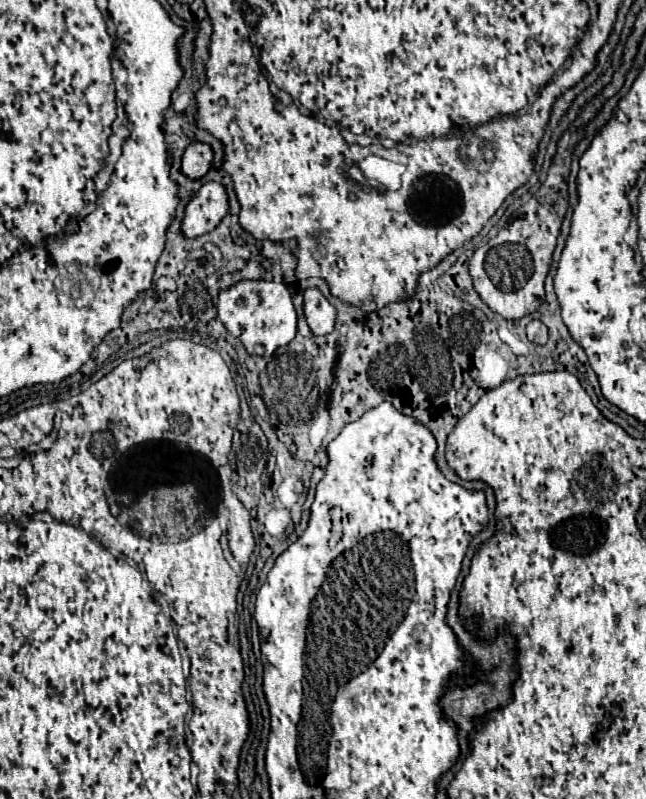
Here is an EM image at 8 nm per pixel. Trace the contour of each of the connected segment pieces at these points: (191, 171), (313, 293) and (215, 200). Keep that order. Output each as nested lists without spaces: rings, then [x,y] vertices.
[[[191,142],[183,154],[181,172],[189,178],[203,178],[213,164],[213,148],[203,142]]]
[[[307,288],[305,290],[305,316],[307,316],[309,328],[317,336],[329,334],[335,328],[337,312],[329,304],[329,300],[321,294],[319,288]]]
[[[207,182],[201,186],[197,196],[187,204],[183,218],[183,234],[195,238],[211,232],[229,212],[227,190],[219,182]]]

